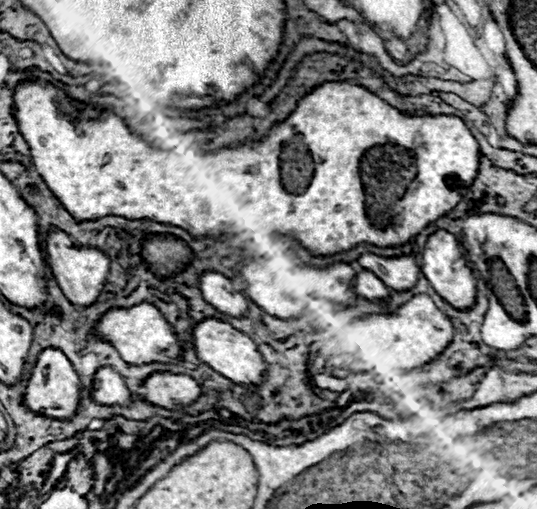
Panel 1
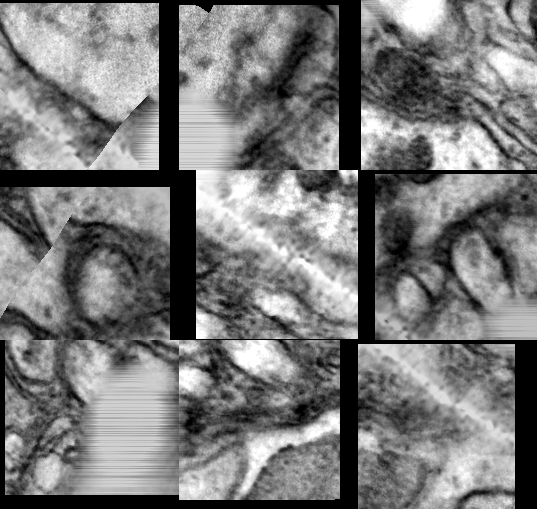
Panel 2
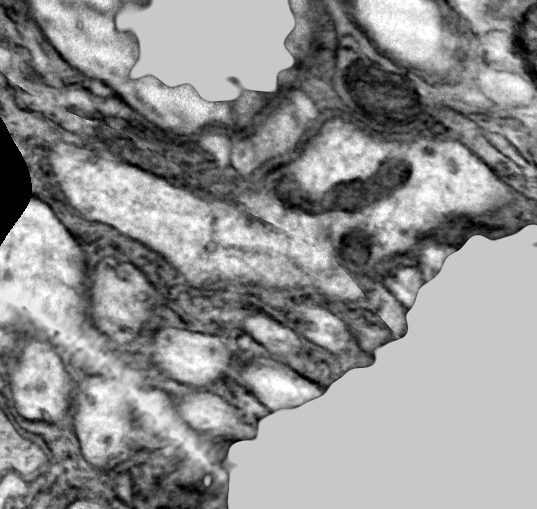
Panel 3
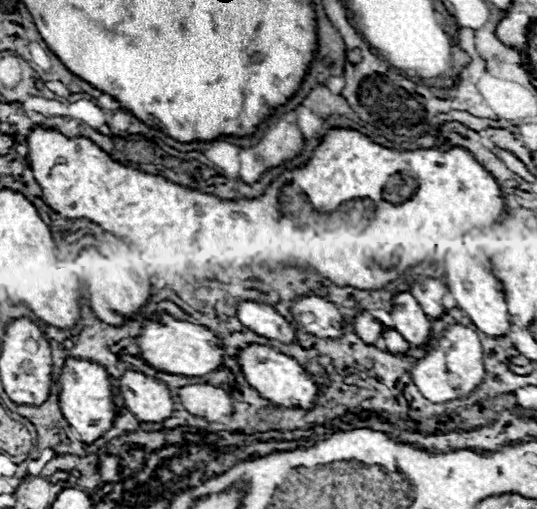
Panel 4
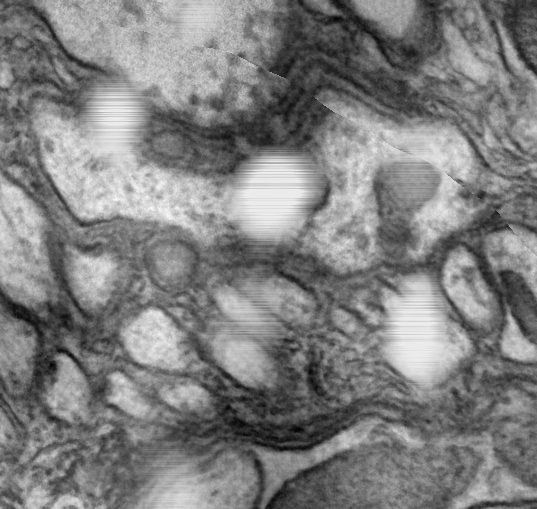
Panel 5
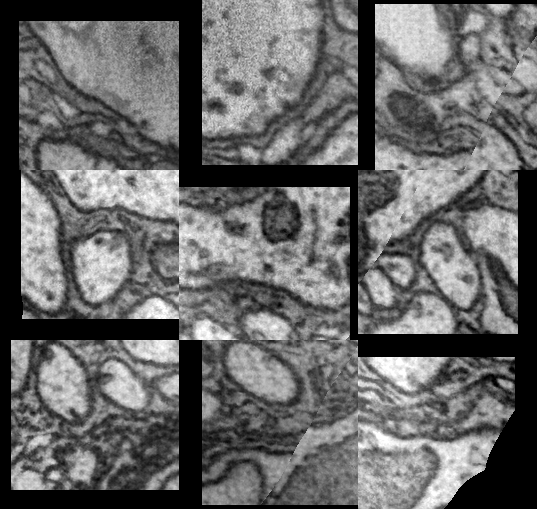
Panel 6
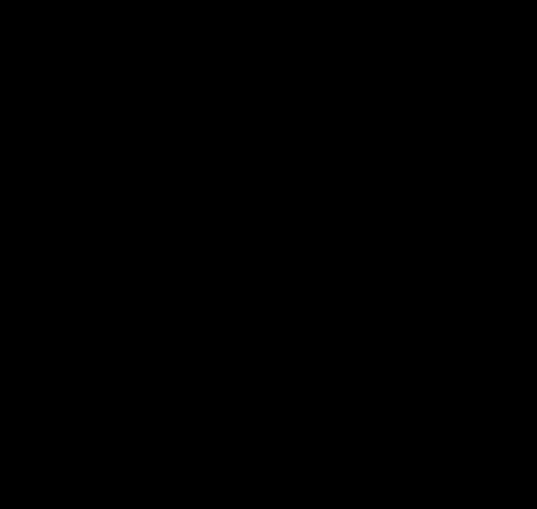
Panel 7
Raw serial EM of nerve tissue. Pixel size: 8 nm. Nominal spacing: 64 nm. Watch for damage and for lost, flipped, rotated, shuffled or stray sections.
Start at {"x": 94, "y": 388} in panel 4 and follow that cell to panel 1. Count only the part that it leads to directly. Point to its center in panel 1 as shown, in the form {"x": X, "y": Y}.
{"x": 54, "y": 389}

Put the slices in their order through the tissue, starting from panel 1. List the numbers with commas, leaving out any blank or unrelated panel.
1, 5, 6, 2, 4, 3

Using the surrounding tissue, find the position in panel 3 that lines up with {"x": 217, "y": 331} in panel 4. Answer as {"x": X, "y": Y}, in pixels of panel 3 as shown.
{"x": 213, "y": 337}

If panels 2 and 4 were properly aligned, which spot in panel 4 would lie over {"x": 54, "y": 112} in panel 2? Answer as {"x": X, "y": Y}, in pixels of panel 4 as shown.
{"x": 84, "y": 98}

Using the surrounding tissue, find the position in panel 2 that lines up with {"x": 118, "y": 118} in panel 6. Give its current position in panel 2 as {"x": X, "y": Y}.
{"x": 69, "y": 95}

